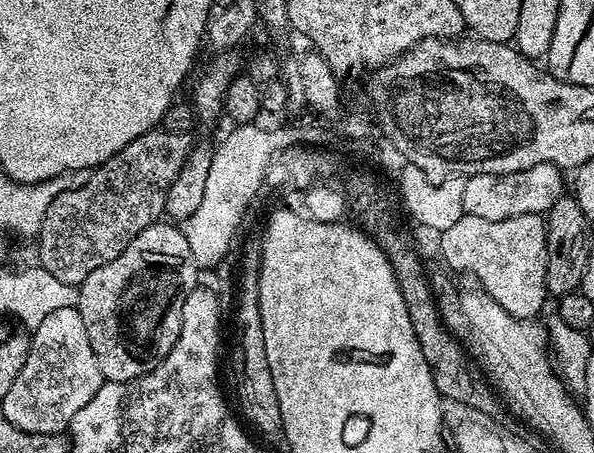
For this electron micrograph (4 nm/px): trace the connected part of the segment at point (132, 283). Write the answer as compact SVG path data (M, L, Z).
M157 221L142 229L142 233L138 233L114 261L106 261L102 269L94 269L94 273L80 283L80 296L75 307L86 324L90 349L94 349L98 369L107 382L125 383L142 377L156 368L170 349L174 349L174 341L178 341L182 329L182 301L189 290L197 286L196 274L198 268L192 256L192 245L186 241L183 230L171 222Z

